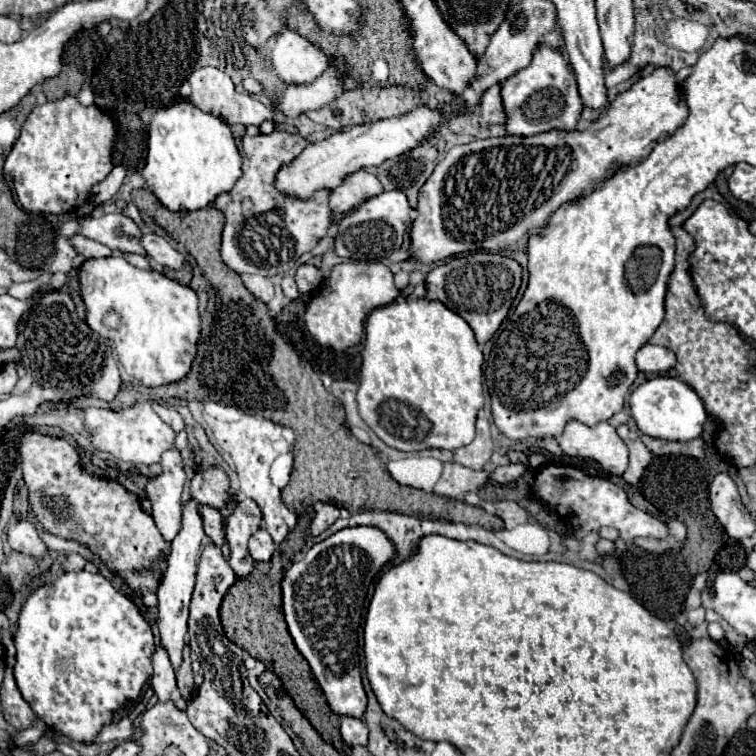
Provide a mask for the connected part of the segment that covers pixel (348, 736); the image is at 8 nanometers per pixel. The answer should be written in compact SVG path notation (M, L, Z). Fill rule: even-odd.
M343 717L341 719L341 737L351 747L355 747L355 745L365 747L367 741L369 741L369 729L361 719Z

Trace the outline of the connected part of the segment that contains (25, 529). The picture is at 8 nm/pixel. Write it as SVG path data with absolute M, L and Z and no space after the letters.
M15 521L9 531L7 531L7 537L9 537L9 545L15 549L15 551L21 551L21 553L27 553L27 555L33 555L37 559L45 557L47 555L47 545L41 541L41 537L37 535L37 531L33 529L31 523L27 521Z

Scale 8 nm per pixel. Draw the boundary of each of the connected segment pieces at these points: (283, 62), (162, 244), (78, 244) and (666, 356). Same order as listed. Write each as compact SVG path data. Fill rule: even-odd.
M293 29L279 33L271 51L271 61L277 75L285 83L295 85L315 81L329 67L329 57Z
M149 233L149 235L143 235L141 239L141 245L145 247L147 255L157 261L159 265L163 267L171 267L175 271L183 269L185 263L187 263L187 253L175 249L167 239L155 235L155 233Z
M75 235L73 237L73 247L77 249L77 253L85 255L85 259L93 259L93 257L109 257L111 255L111 249L97 243L97 241L91 241L91 239L85 239L81 235Z
M643 345L637 351L637 367L643 373L665 373L675 365L675 353L659 345Z

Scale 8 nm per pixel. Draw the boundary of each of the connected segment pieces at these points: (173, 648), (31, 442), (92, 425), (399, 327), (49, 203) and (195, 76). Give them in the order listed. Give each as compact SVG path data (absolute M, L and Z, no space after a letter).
M193 499L185 505L183 527L171 543L171 553L167 557L167 571L157 589L157 597L159 597L157 625L159 625L159 633L161 633L161 645L167 649L169 659L175 669L181 665L181 649L185 645L185 635L187 635L187 619L189 619L191 593L193 593L193 585L195 585L195 571L197 571L197 561L201 557L201 547L205 543L203 523L201 523L197 509L199 509L199 505Z
M7 431L5 439L17 441L17 463L21 463L21 471L23 471L25 483L29 487L31 511L37 515L37 519L43 523L43 527L49 533L85 543L97 555L101 555L107 565L109 565L109 549L123 549L121 553L117 553L113 557L115 571L123 577L123 581L127 581L127 585L135 593L143 595L143 593L155 591L159 585L159 577L161 577L161 555L155 549L167 549L169 543L161 537L153 517L141 509L139 499L115 481L105 481L105 479L99 479L99 477L85 473L79 465L77 451L65 439L47 437L47 435L39 435L33 431L25 431L25 433Z
M139 401L129 409L85 409L85 427L91 435L91 445L95 451L111 453L119 461L133 465L155 465L161 463L161 455L175 447L173 429L151 409L147 401Z
M419 297L419 299L403 299L401 303L389 303L385 307L375 309L365 325L365 347L361 351L363 357L363 365L361 365L361 383L359 383L359 391L357 391L357 403L359 403L359 415L361 419L377 433L377 437L381 441L385 441L389 447L399 449L399 451L421 451L421 449L457 449L457 447L465 447L475 439L475 417L477 411L483 407L483 353L475 341L475 333L469 327L469 323L457 315L455 311L447 309L441 301L437 299L427 299L427 297Z
M67 95L35 107L5 159L5 173L13 179L21 207L33 213L67 213L83 205L89 199L91 187L113 169L113 139L113 121L95 105L83 107L77 97Z
M199 67L197 71L193 71L189 75L189 79L185 79L185 83L181 85L181 97L193 105L197 105L203 111L209 111L211 115L221 117L225 123L235 125L255 125L259 127L265 119L273 117L273 109L265 107L263 103L259 103L255 97L251 97L249 93L237 93L233 87L233 81L227 73L215 69L215 67Z

